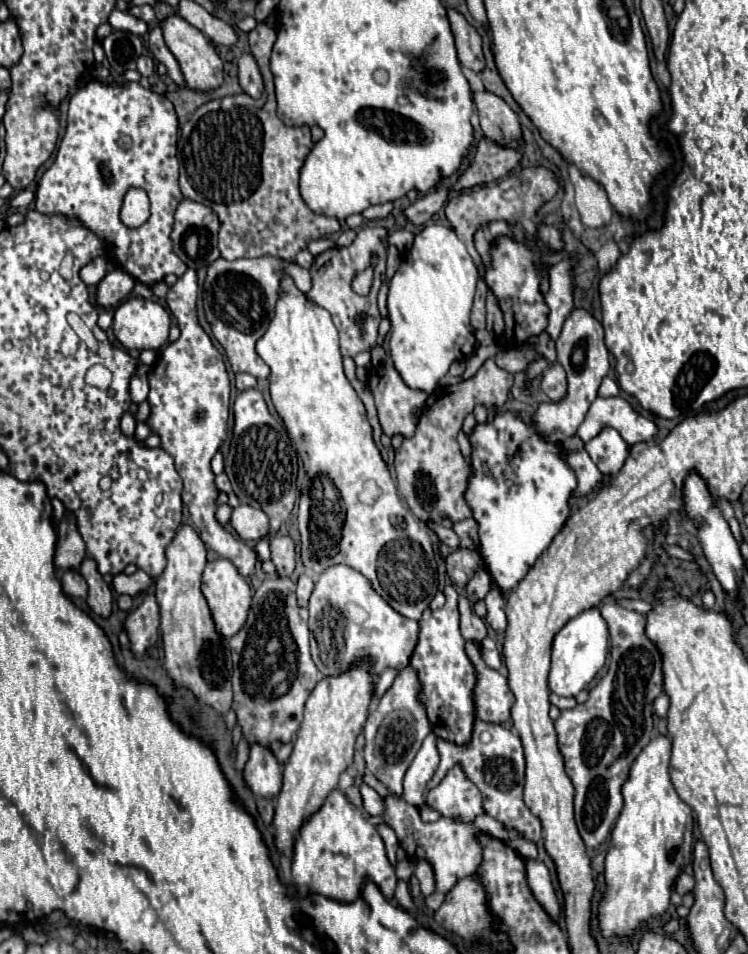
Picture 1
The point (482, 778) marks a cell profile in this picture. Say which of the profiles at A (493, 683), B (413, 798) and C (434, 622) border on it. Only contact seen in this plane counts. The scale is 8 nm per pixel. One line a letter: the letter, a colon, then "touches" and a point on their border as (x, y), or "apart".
A: touches (490, 722)
B: touches (437, 765)
C: touches (457, 743)

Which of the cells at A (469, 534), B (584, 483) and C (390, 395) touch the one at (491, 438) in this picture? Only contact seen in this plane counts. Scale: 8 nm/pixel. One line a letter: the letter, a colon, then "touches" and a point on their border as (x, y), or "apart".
A: touches (478, 532)
B: touches (572, 471)
C: apart

